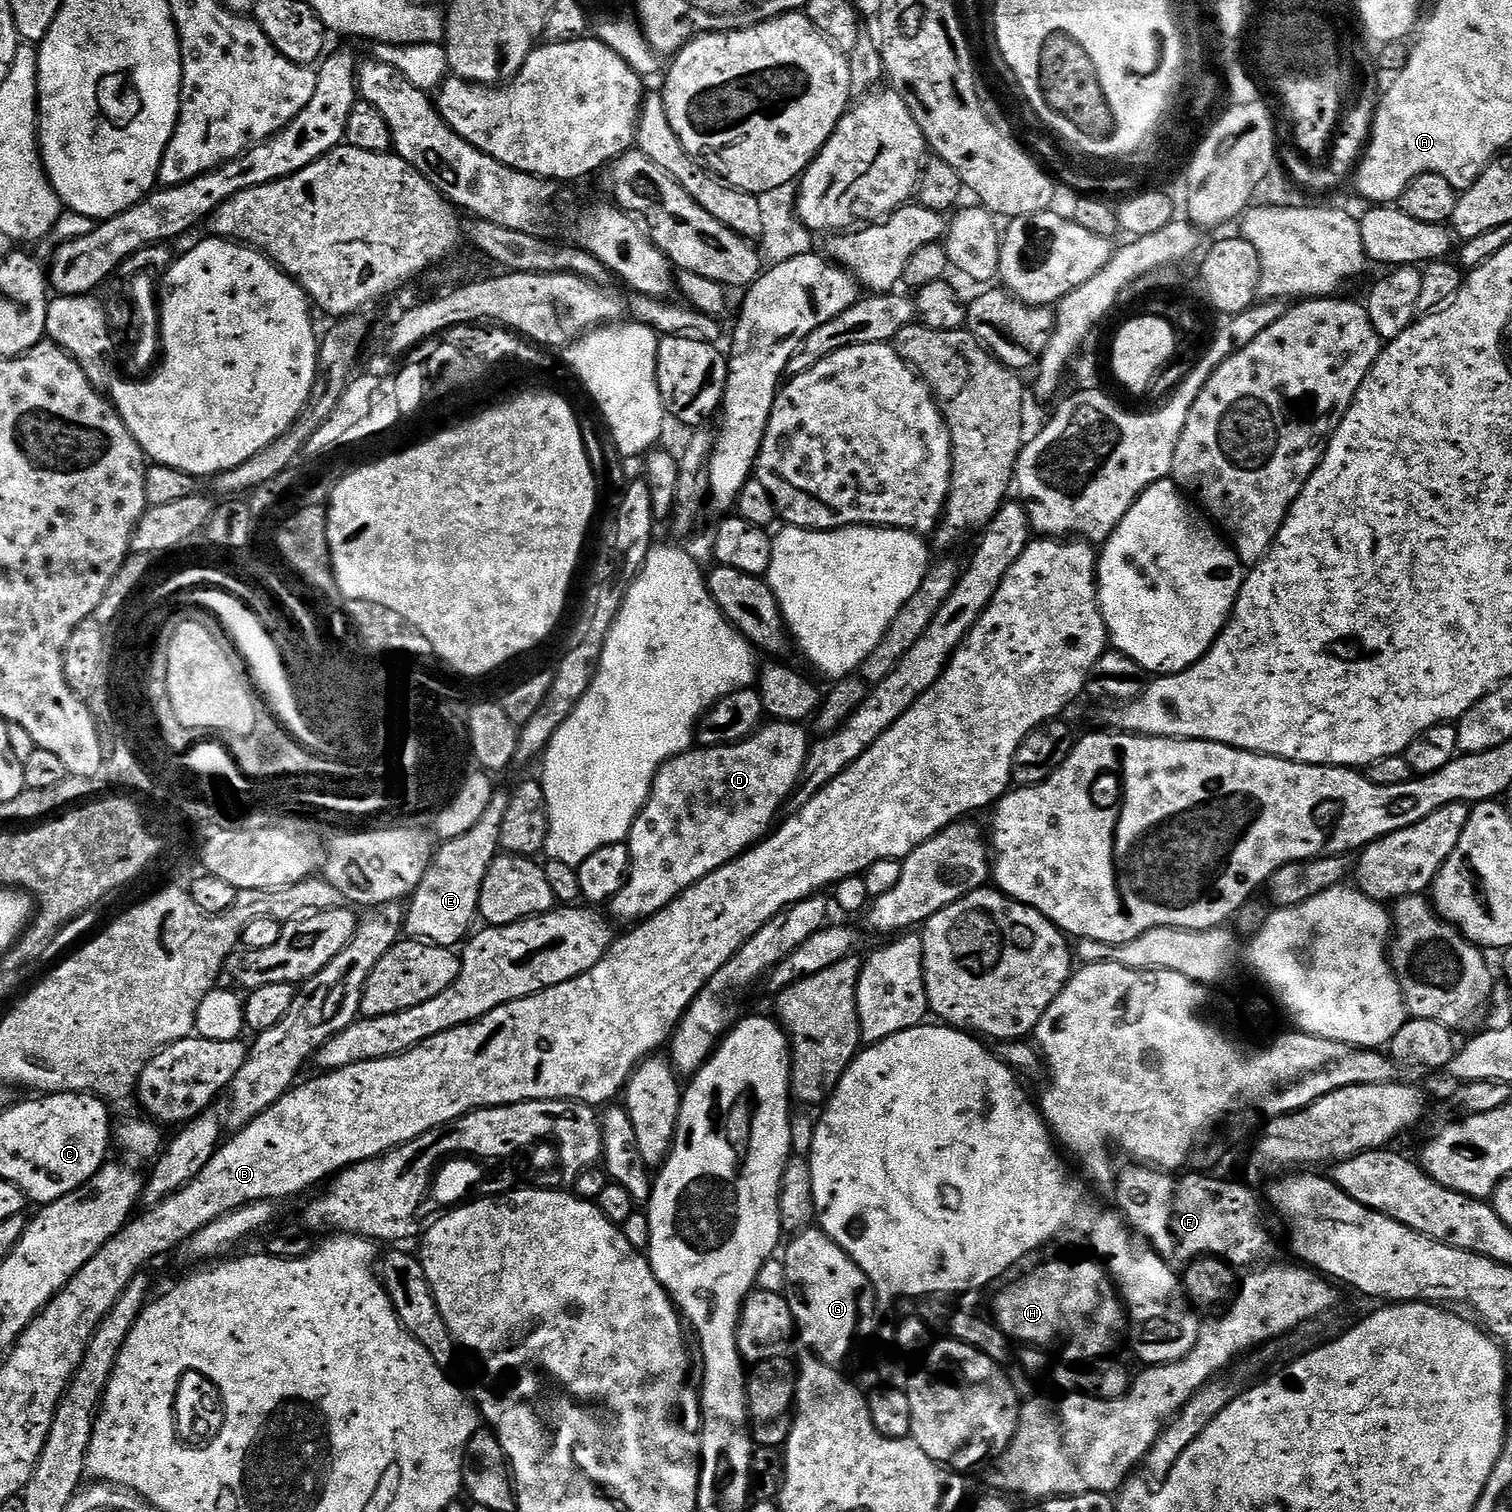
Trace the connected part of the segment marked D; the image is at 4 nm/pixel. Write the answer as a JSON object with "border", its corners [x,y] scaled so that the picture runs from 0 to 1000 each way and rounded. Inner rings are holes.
{"border":[[[508,478],[487,492],[472,495],[458,493],[441,503],[434,510],[429,530],[415,550],[415,581],[403,597],[405,609],[423,610],[439,603],[439,600],[449,594],[454,587],[458,587],[464,581],[478,571],[487,569],[491,563],[506,555],[511,542],[521,532],[522,525],[529,518],[532,511],[536,489],[530,482],[529,479]]]}

